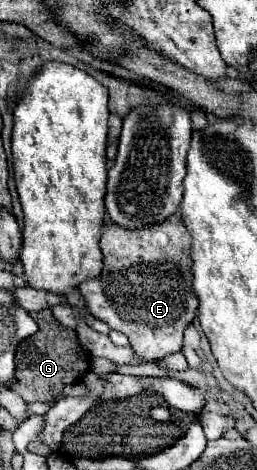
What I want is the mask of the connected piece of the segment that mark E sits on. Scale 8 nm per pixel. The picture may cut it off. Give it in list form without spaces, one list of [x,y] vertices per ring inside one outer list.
[[[171,215],[159,225],[141,229],[125,229],[117,223],[105,223],[101,233],[103,271],[97,277],[85,279],[79,285],[79,293],[85,299],[89,315],[105,321],[111,329],[129,337],[133,351],[145,361],[163,359],[169,353],[177,353],[183,347],[183,331],[197,313],[197,297],[191,291],[191,261],[189,261],[189,233],[181,225],[181,217]]]

